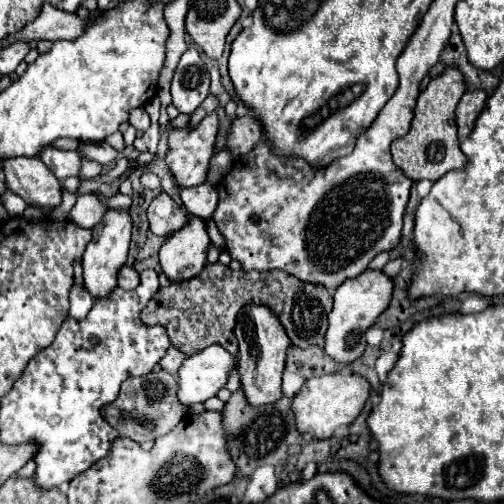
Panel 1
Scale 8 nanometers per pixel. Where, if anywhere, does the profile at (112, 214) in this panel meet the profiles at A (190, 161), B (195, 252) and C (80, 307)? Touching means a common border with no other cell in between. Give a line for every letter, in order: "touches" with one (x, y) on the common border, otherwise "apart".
A: apart
B: apart
C: touches (89, 292)

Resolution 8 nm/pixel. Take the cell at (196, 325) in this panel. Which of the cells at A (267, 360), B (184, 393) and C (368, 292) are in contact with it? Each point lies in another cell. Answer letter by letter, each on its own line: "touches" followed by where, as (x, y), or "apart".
A: touches (275, 315)
B: touches (219, 345)
C: touches (327, 318)

